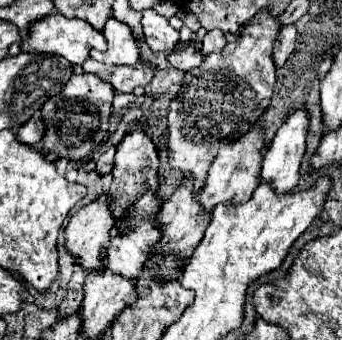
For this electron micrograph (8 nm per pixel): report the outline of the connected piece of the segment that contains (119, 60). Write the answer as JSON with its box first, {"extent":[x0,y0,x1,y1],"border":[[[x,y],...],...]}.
{"extent":[91,18,139,66],"border":[[[109,18],[103,30],[103,36],[107,38],[107,52],[91,52],[91,58],[103,62],[103,64],[113,64],[113,66],[131,66],[139,62],[139,48],[137,42],[131,34],[131,28],[115,18]]]}

